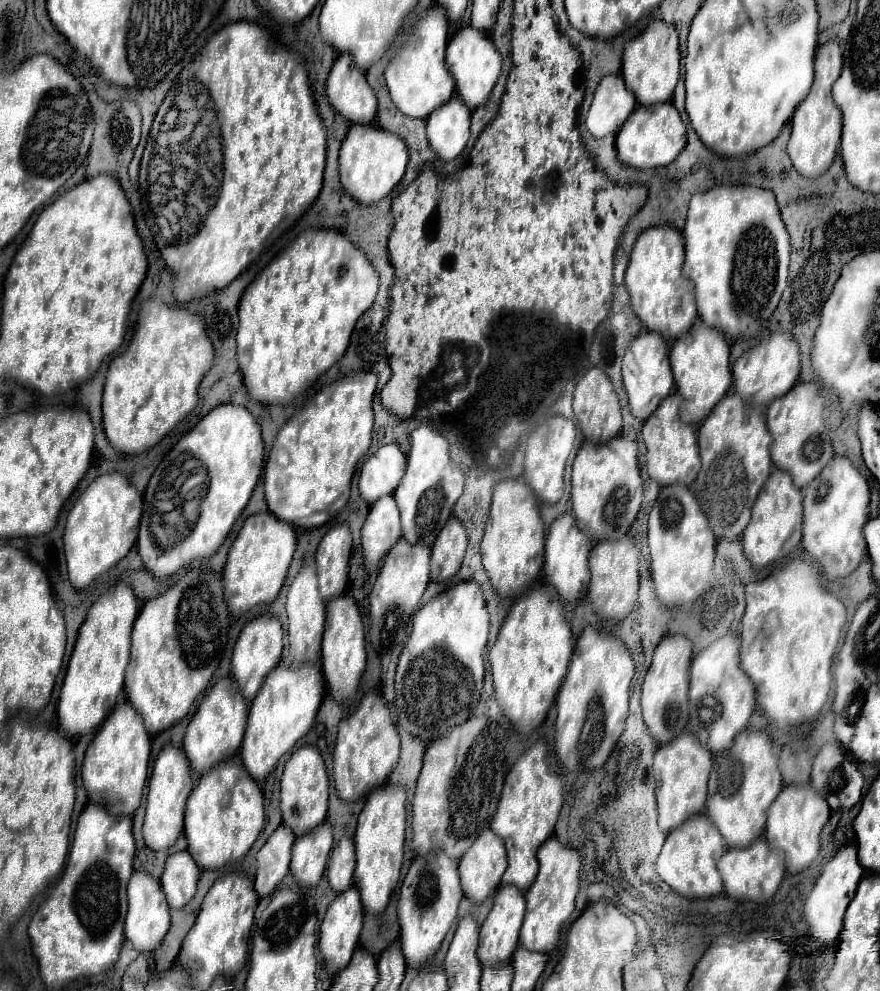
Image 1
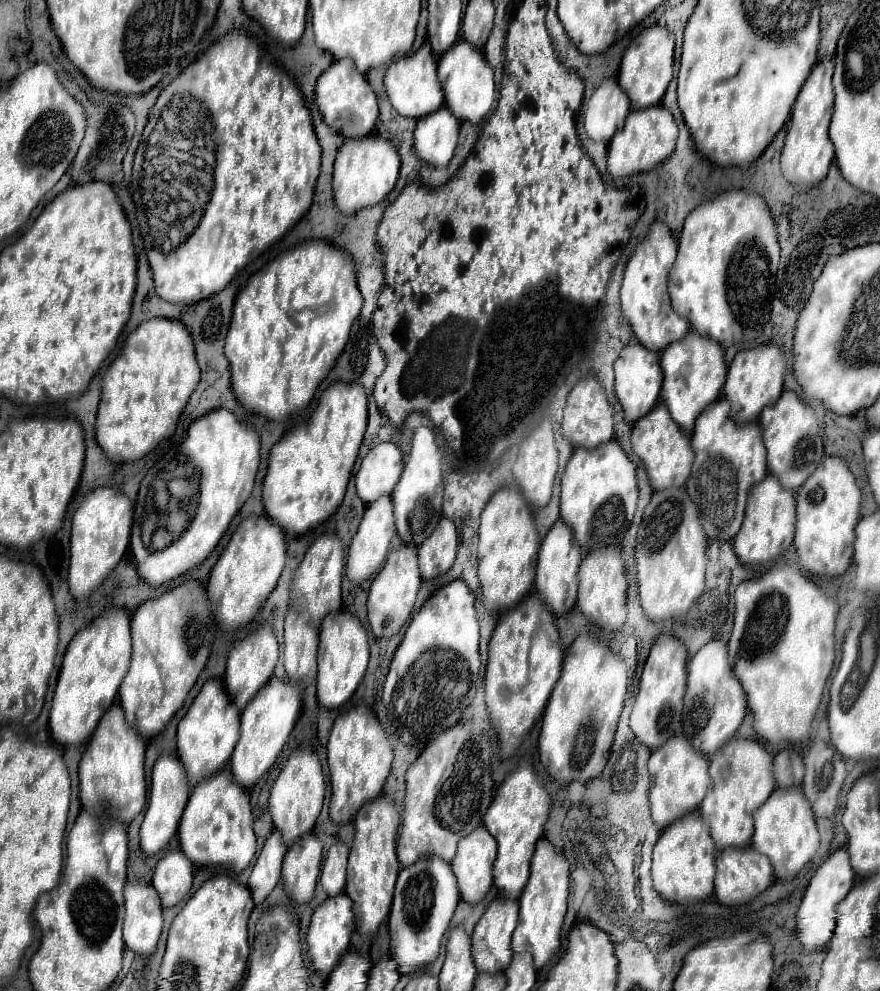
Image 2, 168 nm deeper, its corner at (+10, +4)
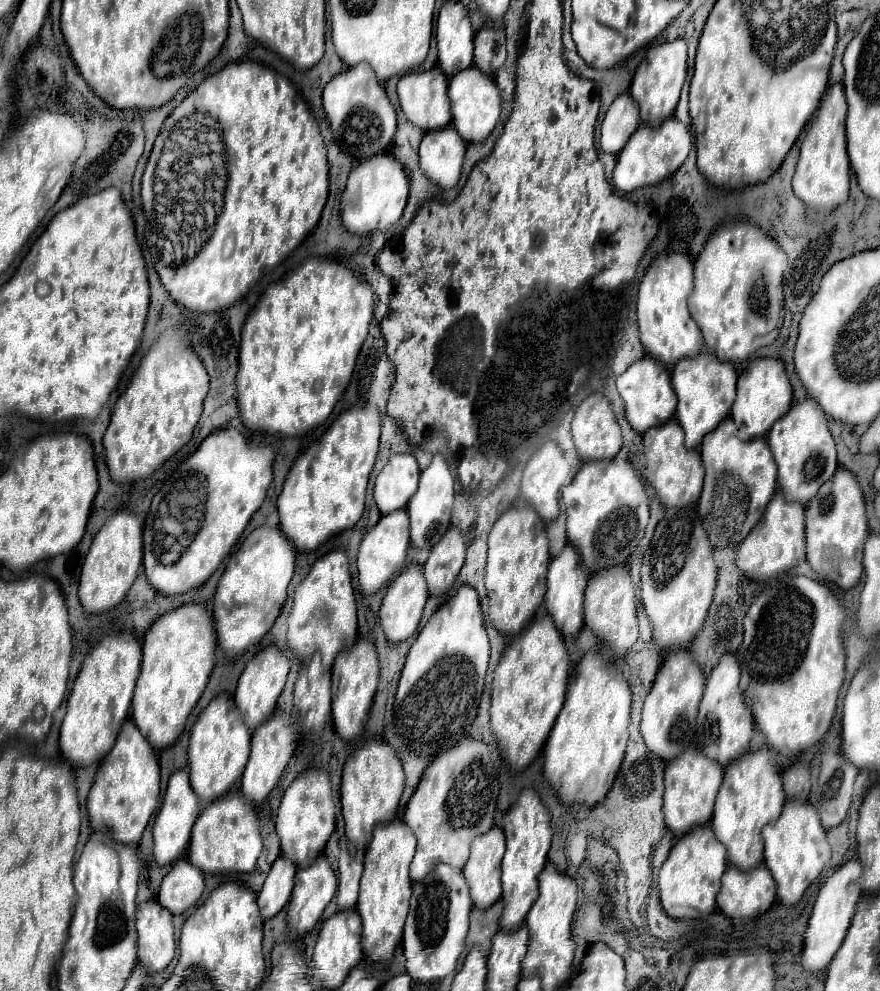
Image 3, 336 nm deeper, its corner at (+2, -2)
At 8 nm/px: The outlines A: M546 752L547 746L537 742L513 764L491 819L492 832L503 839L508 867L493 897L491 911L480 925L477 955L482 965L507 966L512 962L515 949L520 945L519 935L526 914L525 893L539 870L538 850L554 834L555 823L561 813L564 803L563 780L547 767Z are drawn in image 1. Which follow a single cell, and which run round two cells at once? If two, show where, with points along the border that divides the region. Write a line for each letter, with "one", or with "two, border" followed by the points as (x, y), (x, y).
A: two, border (501, 885), (515, 885), (524, 893)

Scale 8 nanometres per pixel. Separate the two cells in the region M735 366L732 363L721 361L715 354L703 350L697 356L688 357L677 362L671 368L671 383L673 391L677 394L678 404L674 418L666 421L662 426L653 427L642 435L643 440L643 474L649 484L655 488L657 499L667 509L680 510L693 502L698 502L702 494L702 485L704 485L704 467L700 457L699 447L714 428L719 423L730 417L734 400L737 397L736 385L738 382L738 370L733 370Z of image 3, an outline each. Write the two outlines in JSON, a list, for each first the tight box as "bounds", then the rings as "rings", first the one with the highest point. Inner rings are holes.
[{"bounds":[671,350,738,450],"rings":[[[703,350],[697,356],[688,357],[677,362],[674,367],[671,368],[672,378],[671,383],[673,391],[677,394],[678,404],[674,417],[676,417],[679,425],[683,427],[685,431],[684,444],[688,449],[699,450],[699,447],[704,440],[704,437],[708,435],[708,432],[712,432],[714,428],[717,428],[719,423],[730,417],[734,400],[737,397],[736,385],[738,382],[738,370],[733,370],[735,366],[732,363],[721,361],[715,354],[710,351]]]},{"bounds":[642,417,704,510],"rings":[[[676,417],[662,426],[653,427],[642,435],[643,474],[655,488],[657,499],[667,509],[680,510],[693,502],[698,502],[704,485],[704,467],[699,450],[688,449],[684,444],[685,431]]]}]

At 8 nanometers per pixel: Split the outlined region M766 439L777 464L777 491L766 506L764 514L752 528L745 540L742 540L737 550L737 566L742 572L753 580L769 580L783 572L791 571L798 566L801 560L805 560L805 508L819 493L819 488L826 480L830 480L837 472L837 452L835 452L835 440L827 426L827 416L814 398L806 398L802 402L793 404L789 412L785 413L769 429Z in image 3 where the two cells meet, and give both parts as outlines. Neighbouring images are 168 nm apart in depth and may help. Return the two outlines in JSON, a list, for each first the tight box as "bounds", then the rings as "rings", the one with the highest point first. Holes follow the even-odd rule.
[{"bounds":[766,398,837,505],"rings":[[[814,398],[793,404],[793,408],[769,429],[766,439],[778,468],[777,490],[789,502],[808,505],[822,484],[837,472],[835,440],[829,432],[827,416]]]},{"bounds":[737,491,805,580],"rings":[[[776,491],[764,514],[737,550],[737,566],[753,580],[769,580],[791,571],[805,560],[805,508],[799,502],[789,502]]]}]

